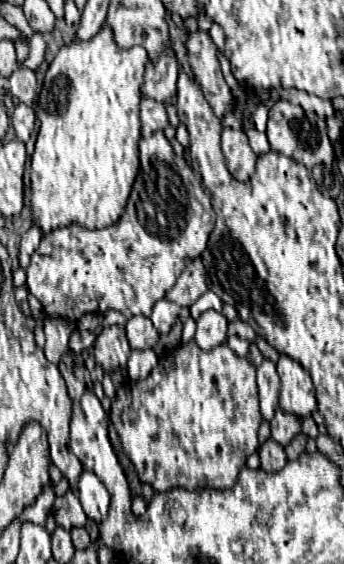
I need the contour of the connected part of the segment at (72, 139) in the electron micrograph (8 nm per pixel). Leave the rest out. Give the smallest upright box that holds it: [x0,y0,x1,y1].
[30,25,148,233]

